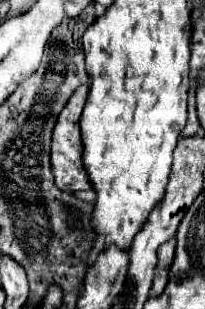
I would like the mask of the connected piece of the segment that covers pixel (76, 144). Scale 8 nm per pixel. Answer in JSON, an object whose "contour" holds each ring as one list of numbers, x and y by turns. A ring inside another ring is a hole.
{"contour":[[80,86,72,98,68,100,68,104,64,106,64,110,58,114,54,132,52,132,52,146,50,146,50,164,52,164,52,174,54,174,54,184,64,190,64,192,78,192,78,190,90,190,92,184,88,180,88,174,82,166,82,140,80,140,80,114,84,108,84,102,88,98,88,86]]}

